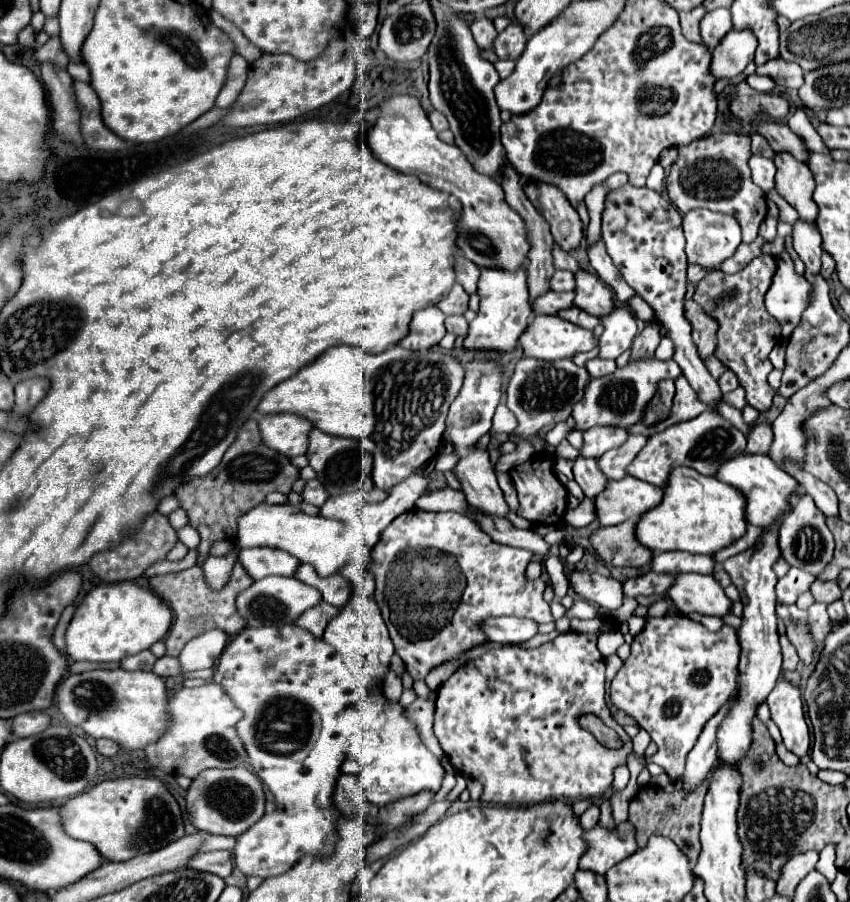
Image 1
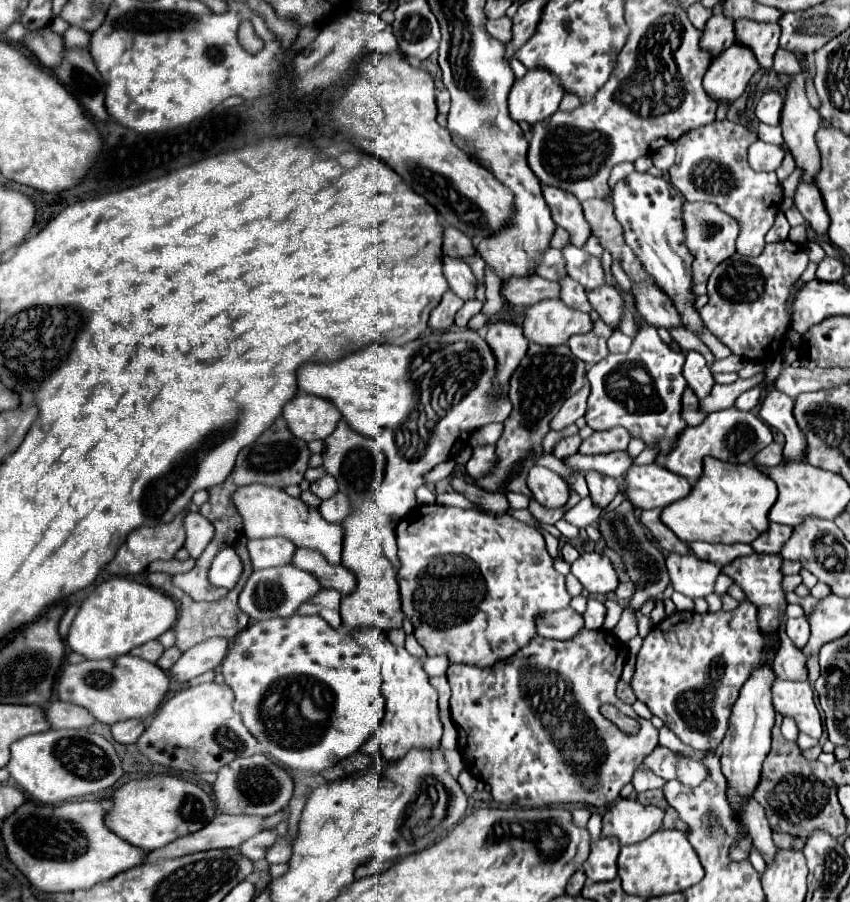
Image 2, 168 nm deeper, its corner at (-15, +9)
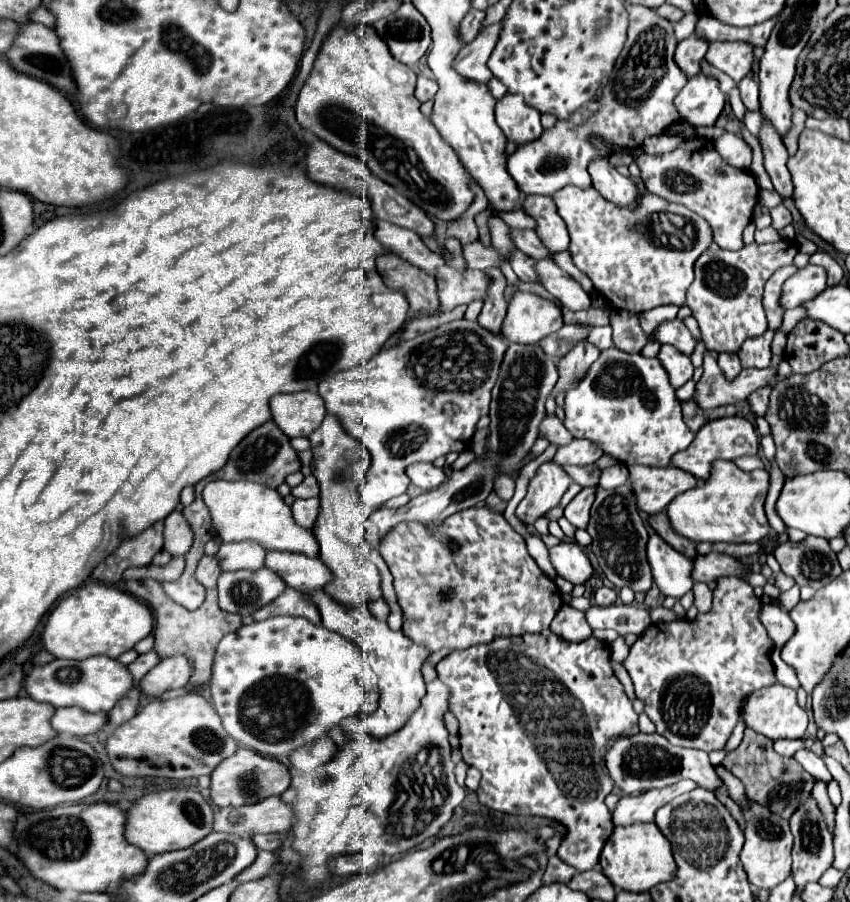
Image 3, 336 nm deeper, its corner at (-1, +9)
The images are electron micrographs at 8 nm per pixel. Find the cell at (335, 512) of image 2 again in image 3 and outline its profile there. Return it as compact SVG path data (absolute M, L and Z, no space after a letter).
M307 498L307 500L295 500L293 506L293 518L303 528L313 528L317 514L319 514L319 498Z

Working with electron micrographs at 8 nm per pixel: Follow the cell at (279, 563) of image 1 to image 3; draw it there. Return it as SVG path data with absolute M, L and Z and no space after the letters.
M233 542L221 544L217 558L223 572L229 570L259 570L263 568L267 550L257 542Z

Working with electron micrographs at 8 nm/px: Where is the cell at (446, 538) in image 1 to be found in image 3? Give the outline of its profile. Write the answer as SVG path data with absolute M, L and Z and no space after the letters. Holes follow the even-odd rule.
M469 508L453 514L443 524L425 530L423 524L399 524L379 548L385 564L393 574L399 606L403 608L403 632L413 642L427 646L429 650L465 650L477 644L493 642L497 636L517 636L525 632L545 630L555 612L561 608L561 596L557 584L547 578L535 560L527 552L525 540L511 528L503 514L489 508ZM447 538L455 538L461 548L451 552Z

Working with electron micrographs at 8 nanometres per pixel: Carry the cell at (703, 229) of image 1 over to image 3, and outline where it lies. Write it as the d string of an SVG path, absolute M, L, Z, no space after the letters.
M565 186L555 194L553 200L559 210L559 216L565 220L569 230L571 238L569 252L573 264L591 278L595 290L607 300L611 308L641 314L663 304L675 304L675 306L685 304L687 288L693 282L693 264L713 242L711 228L701 216L697 216L695 212L687 210L681 204L667 202L649 192L643 192L641 198L637 198L635 208L619 208L613 206L611 202L605 202L605 198L601 198L601 194L593 190L593 186L589 190L581 190L577 186Z

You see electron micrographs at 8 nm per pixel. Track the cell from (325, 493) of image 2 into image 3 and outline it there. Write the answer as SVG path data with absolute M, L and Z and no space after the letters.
M307 476L299 486L295 486L291 490L291 494L295 498L313 498L313 496L319 496L319 484L317 484L315 476Z

